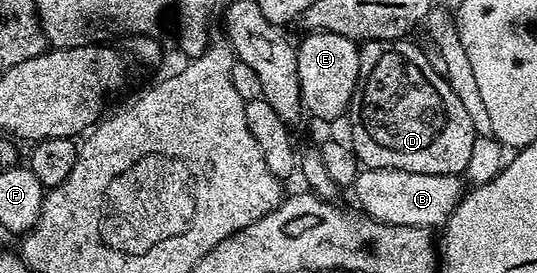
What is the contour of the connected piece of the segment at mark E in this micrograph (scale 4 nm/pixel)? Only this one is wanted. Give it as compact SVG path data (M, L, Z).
M314 31L296 44L297 72L301 86L301 106L317 119L337 119L346 114L357 88L359 47L356 42L338 33Z

